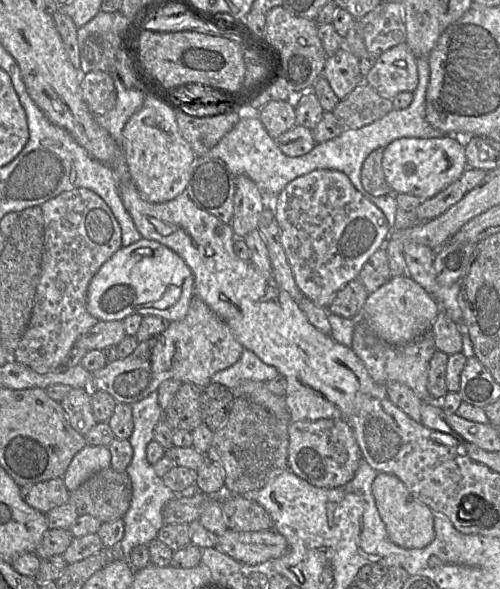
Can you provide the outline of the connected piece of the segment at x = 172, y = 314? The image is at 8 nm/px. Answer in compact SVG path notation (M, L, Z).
M146 238L118 249L96 272L87 291L87 310L99 321L123 320L137 313L176 321L185 317L194 295L194 277L169 247Z

